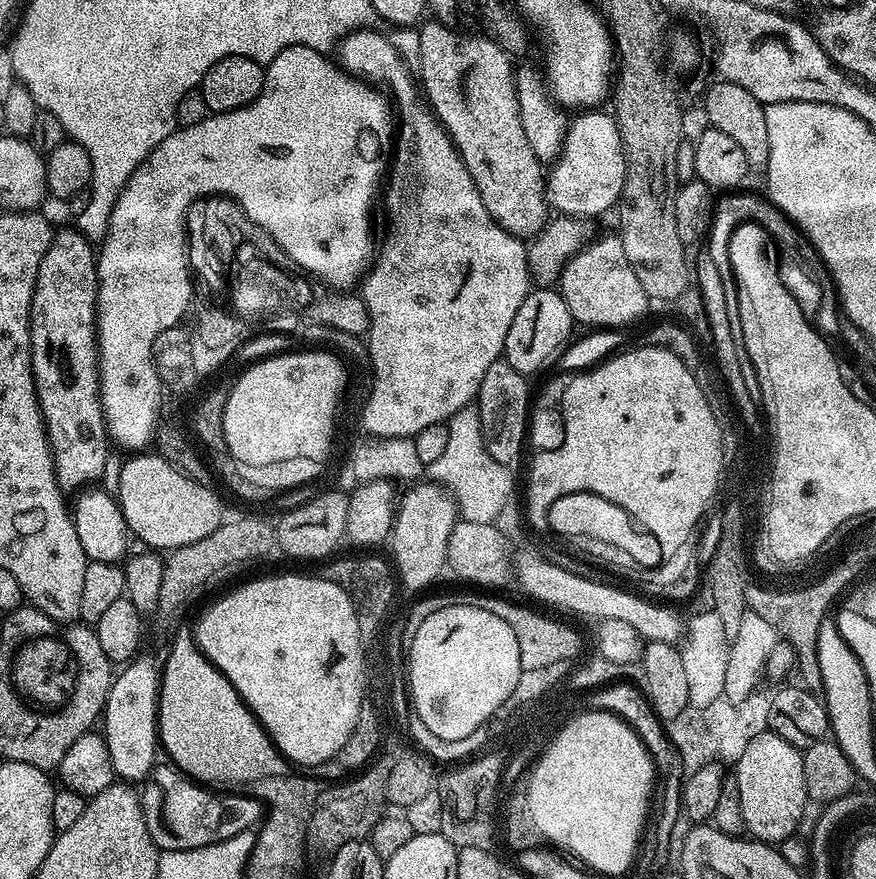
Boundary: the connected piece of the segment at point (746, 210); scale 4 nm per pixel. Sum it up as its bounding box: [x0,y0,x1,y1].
[706,190,788,397]

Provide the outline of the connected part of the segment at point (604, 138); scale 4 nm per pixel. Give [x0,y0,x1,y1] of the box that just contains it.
[546,110,626,218]

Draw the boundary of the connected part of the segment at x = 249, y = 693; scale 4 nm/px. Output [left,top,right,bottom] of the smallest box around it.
[194,574,360,765]

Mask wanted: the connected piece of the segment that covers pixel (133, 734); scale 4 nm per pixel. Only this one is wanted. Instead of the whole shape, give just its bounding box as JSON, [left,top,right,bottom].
[102,654,161,782]

